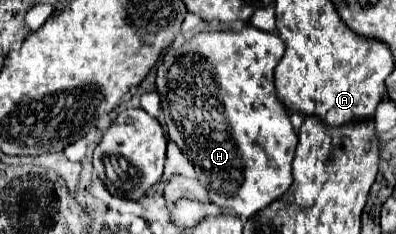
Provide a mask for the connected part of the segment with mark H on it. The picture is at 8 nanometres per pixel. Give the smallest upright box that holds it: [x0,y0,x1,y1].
[157,25,297,217]

